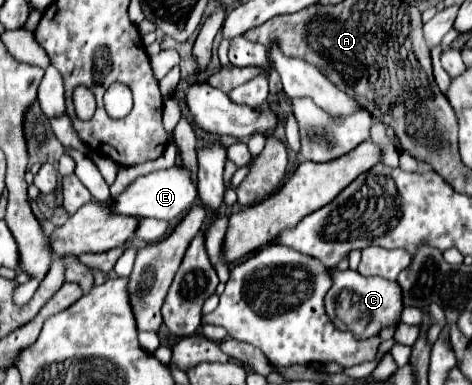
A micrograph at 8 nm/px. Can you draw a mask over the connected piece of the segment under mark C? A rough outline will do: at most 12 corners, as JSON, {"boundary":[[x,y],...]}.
{"boundary":[[333,270],[325,310],[371,338],[401,318],[401,288]]}

